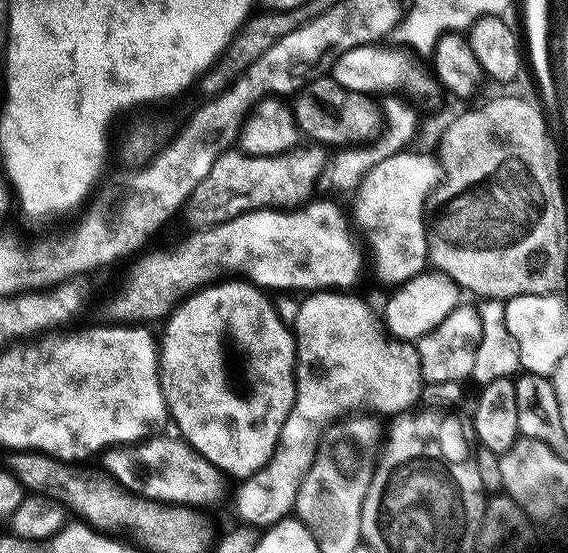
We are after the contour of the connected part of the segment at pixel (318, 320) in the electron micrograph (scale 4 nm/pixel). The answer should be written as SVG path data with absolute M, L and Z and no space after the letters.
M330 288L327 290L306 293L304 297L298 301L298 312L291 321L293 337L297 340L297 387L295 388L295 404L287 416L287 420L283 420L283 428L279 432L279 440L275 444L271 458L263 464L263 468L259 468L259 472L255 472L250 478L244 479L244 481L238 485L241 487L237 490L237 514L241 517L238 519L241 519L244 523L272 524L279 521L280 518L286 517L286 515L293 510L293 504L295 502L295 496L299 490L299 484L303 480L305 473L311 468L313 457L317 451L317 442L321 438L322 432L325 431L326 426L330 426L333 422L346 417L350 412L364 411L361 410L364 406L369 410L378 410L381 414L396 416L418 405L417 397L421 394L423 379L421 376L421 357L417 355L416 345L414 345L412 341L404 338L391 336L389 330L383 325L378 311L376 314L363 299L356 298L355 295L349 293L353 292L342 292L340 289Z

